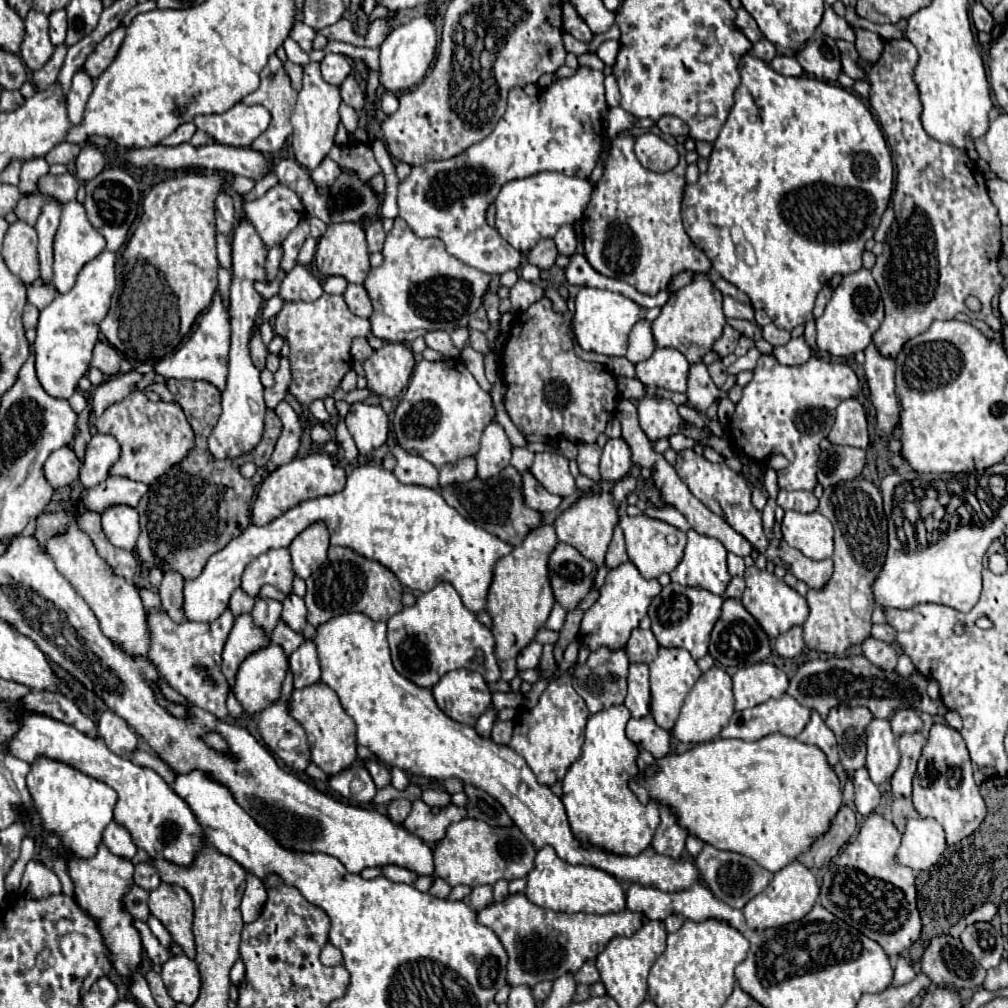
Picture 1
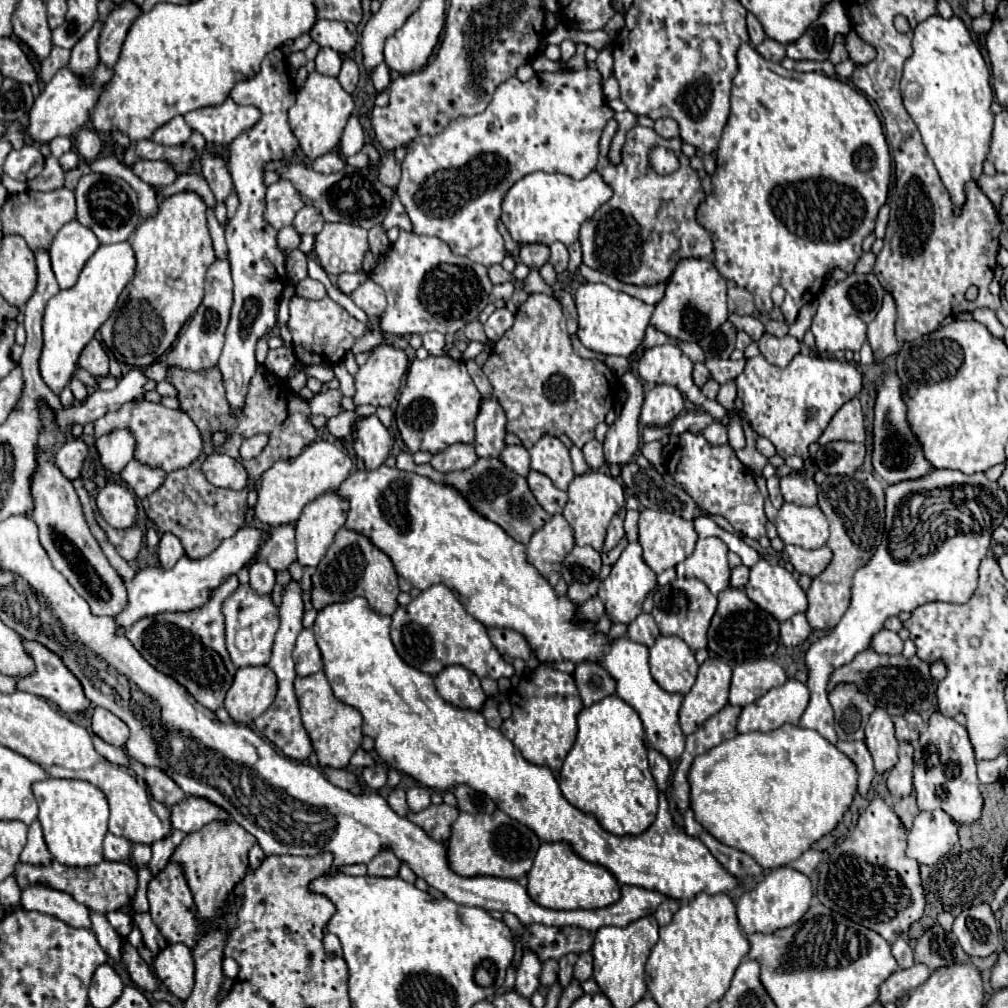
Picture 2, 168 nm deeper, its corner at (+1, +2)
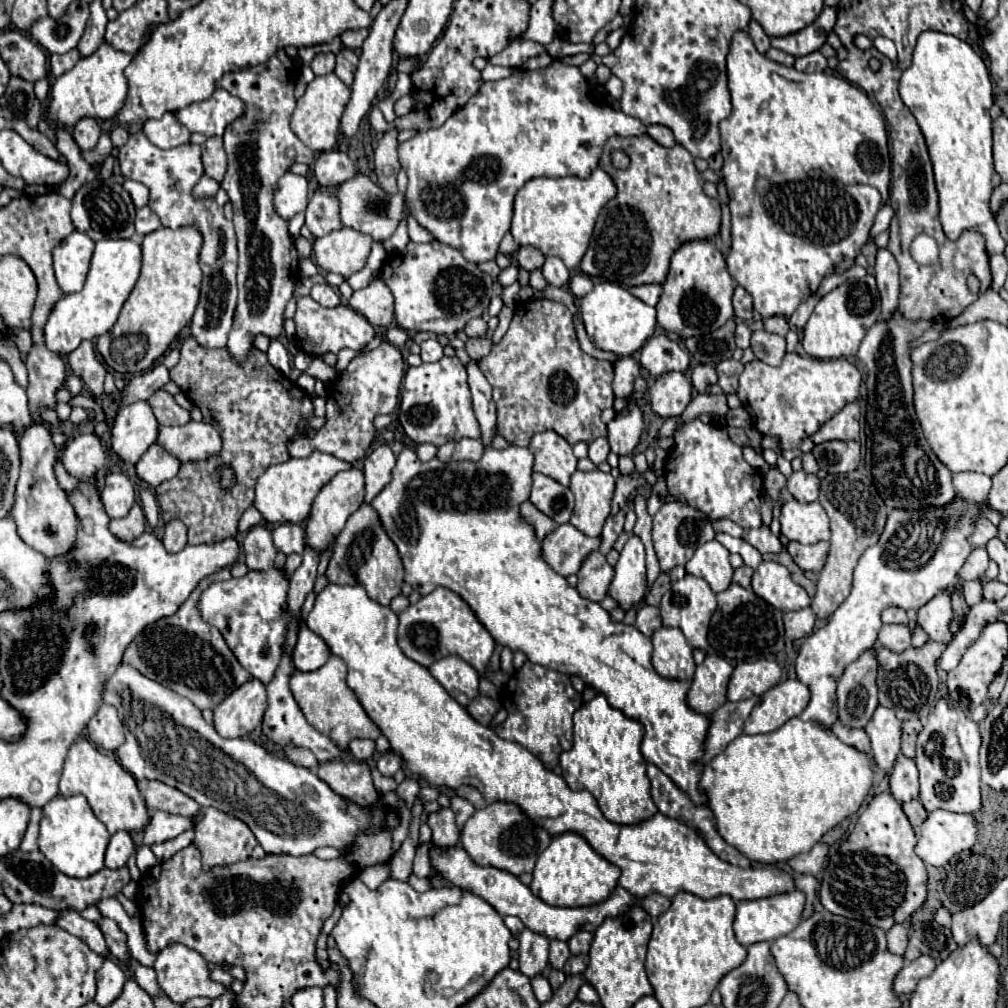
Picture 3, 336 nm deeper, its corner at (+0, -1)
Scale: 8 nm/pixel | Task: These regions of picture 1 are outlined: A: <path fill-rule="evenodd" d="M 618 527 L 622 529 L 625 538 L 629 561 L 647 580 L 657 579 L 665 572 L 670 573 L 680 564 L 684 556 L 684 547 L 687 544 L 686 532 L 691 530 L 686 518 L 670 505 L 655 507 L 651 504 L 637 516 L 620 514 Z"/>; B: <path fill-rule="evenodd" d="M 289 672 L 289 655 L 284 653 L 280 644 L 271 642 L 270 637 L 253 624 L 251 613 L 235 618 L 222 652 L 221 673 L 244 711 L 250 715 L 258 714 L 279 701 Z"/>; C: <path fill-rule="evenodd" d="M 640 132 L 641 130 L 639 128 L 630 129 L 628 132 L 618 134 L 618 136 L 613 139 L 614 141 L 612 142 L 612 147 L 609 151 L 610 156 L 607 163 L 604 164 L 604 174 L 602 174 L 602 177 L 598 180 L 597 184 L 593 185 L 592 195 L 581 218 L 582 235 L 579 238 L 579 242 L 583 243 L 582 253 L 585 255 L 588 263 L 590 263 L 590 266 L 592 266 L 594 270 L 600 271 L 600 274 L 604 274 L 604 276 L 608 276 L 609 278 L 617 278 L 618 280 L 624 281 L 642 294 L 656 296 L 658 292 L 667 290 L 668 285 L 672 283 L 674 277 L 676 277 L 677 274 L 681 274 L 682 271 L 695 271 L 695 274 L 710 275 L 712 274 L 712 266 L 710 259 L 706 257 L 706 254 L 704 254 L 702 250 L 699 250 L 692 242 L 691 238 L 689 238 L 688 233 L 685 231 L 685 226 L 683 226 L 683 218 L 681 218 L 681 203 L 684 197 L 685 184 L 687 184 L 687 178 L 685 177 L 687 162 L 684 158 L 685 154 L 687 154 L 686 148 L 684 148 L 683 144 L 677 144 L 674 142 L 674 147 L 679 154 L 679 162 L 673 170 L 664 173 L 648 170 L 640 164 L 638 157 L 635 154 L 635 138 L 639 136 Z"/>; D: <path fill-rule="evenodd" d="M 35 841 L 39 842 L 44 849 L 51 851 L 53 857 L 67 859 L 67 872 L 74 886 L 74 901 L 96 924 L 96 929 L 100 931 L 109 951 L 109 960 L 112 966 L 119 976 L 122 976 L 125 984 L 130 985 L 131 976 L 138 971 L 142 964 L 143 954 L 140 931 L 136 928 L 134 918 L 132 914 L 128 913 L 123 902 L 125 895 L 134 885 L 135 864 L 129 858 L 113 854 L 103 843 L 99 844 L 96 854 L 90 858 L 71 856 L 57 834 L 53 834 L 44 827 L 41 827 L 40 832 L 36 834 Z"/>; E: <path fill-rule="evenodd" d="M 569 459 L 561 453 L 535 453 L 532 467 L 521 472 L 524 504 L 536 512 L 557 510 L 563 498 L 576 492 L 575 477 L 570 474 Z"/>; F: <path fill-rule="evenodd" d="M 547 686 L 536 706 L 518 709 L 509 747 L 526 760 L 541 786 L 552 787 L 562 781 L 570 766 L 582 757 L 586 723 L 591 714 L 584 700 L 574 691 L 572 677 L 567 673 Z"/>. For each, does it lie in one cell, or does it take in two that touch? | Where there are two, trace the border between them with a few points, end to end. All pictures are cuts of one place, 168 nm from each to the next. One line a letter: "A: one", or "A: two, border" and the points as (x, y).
A: two, border (642, 513), (675, 525), (685, 533)
B: two, border (270, 642), (250, 653), (239, 664), (232, 689)
C: one
D: one
E: two, border (528, 471), (546, 489), (562, 498)
F: one

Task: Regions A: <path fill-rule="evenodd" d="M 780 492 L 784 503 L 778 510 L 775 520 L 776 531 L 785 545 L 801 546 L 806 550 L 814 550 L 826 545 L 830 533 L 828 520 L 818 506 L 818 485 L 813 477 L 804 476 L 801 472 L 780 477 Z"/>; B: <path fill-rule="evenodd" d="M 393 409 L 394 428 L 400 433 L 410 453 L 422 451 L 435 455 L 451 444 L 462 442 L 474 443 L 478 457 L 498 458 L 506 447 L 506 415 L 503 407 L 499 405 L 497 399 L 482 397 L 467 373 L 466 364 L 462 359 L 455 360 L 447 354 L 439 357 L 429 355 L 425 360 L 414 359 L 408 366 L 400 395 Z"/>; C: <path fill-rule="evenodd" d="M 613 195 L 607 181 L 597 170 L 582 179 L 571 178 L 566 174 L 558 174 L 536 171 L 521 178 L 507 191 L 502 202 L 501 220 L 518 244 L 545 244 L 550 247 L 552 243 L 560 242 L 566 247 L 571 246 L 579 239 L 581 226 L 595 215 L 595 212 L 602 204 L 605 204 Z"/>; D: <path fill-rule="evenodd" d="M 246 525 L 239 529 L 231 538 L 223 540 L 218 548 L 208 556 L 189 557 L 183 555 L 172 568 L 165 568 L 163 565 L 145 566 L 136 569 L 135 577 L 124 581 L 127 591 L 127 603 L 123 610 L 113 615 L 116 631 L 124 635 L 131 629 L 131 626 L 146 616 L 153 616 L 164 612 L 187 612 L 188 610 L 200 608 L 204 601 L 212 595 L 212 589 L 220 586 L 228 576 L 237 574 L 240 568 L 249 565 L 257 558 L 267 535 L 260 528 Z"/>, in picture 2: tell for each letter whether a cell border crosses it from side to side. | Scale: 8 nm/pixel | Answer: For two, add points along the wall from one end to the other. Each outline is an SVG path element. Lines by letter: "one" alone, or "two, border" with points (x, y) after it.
A: two, border (784, 502), (787, 501), (799, 505), (817, 505)
B: two, border (482, 397), (474, 418), (474, 442)
C: one
D: one

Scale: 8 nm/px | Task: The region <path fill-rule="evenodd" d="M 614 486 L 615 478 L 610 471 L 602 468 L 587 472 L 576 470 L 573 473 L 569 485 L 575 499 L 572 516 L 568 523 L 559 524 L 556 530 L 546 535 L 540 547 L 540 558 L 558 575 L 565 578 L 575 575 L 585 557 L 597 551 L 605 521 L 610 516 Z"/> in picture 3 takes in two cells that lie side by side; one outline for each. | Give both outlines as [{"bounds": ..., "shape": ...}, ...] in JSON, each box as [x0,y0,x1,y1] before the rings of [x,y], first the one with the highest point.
[{"bounds":[569,468,615,538],"shape":[[[602,468],[587,472],[576,470],[569,485],[575,499],[573,513],[569,519],[570,525],[574,525],[587,537],[601,538],[605,521],[610,516],[614,486],[615,478],[612,477],[610,471],[604,471]]]},{"bounds":[540,522,601,578],"shape":[[[570,522],[559,524],[556,530],[541,541],[540,558],[554,572],[567,578],[579,571],[585,557],[597,551],[601,538],[591,538]]]}]

